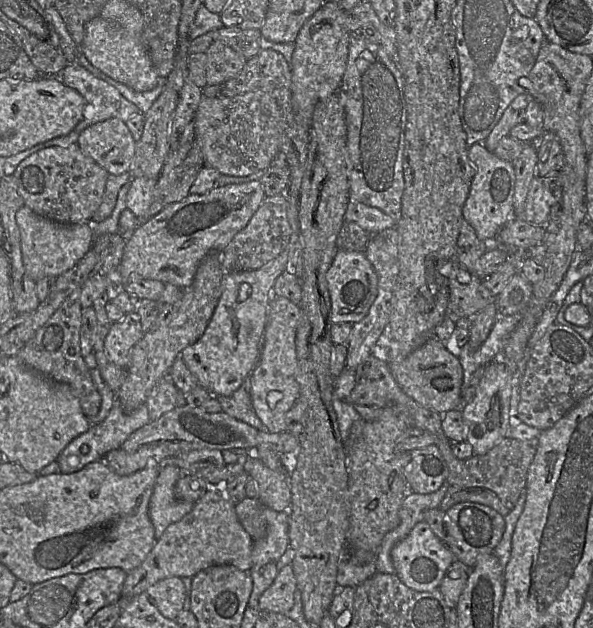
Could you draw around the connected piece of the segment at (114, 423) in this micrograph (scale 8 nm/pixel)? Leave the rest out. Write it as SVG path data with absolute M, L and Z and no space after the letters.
M114 404L108 416L100 423L91 424L87 432L74 438L59 454L56 461L60 473L71 474L83 467L102 459L106 453L113 449L120 449L125 440L137 429L150 422L146 404L140 405L132 412L124 412L118 404Z

